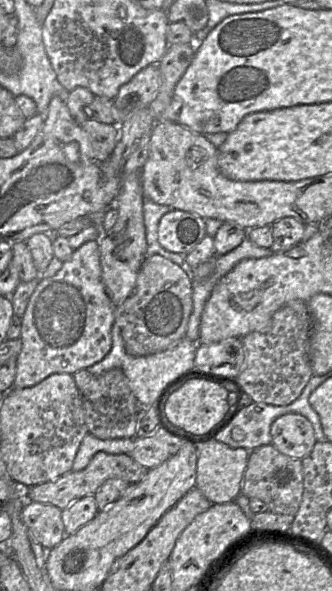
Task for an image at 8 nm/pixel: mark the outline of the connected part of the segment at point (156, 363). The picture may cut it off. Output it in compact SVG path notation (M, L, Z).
M114 323L112 327L112 347L109 353L99 362L87 368L93 375L100 375L114 368L121 369L130 386L130 389L143 407L152 407L164 386L179 374L194 368L194 358L198 342L187 337L179 340L168 349L146 356L131 356L124 348L123 338L119 326Z

